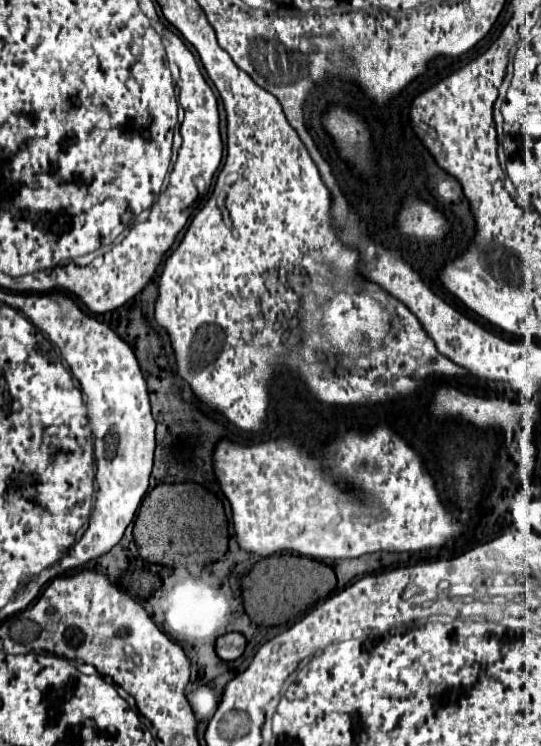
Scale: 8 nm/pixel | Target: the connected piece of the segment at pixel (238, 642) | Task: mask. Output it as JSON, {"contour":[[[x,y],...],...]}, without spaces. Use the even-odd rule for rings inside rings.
{"contour":[[[227,633],[223,637],[217,639],[217,655],[223,659],[223,661],[235,661],[243,655],[247,647],[247,639],[241,635],[241,633]]]}

